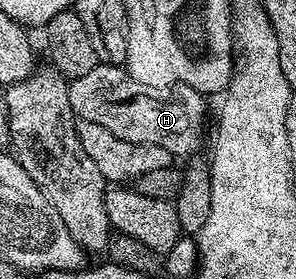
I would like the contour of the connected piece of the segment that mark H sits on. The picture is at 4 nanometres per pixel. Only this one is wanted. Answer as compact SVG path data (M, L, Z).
M98 63L92 70L88 70L88 74L69 81L68 98L78 120L96 122L96 126L112 130L112 134L116 134L116 138L124 138L124 142L162 146L168 150L171 158L193 157L197 153L194 151L202 144L202 135L206 132L207 97L203 93L183 84L174 84L170 88L146 88L133 80L125 67L117 64Z

